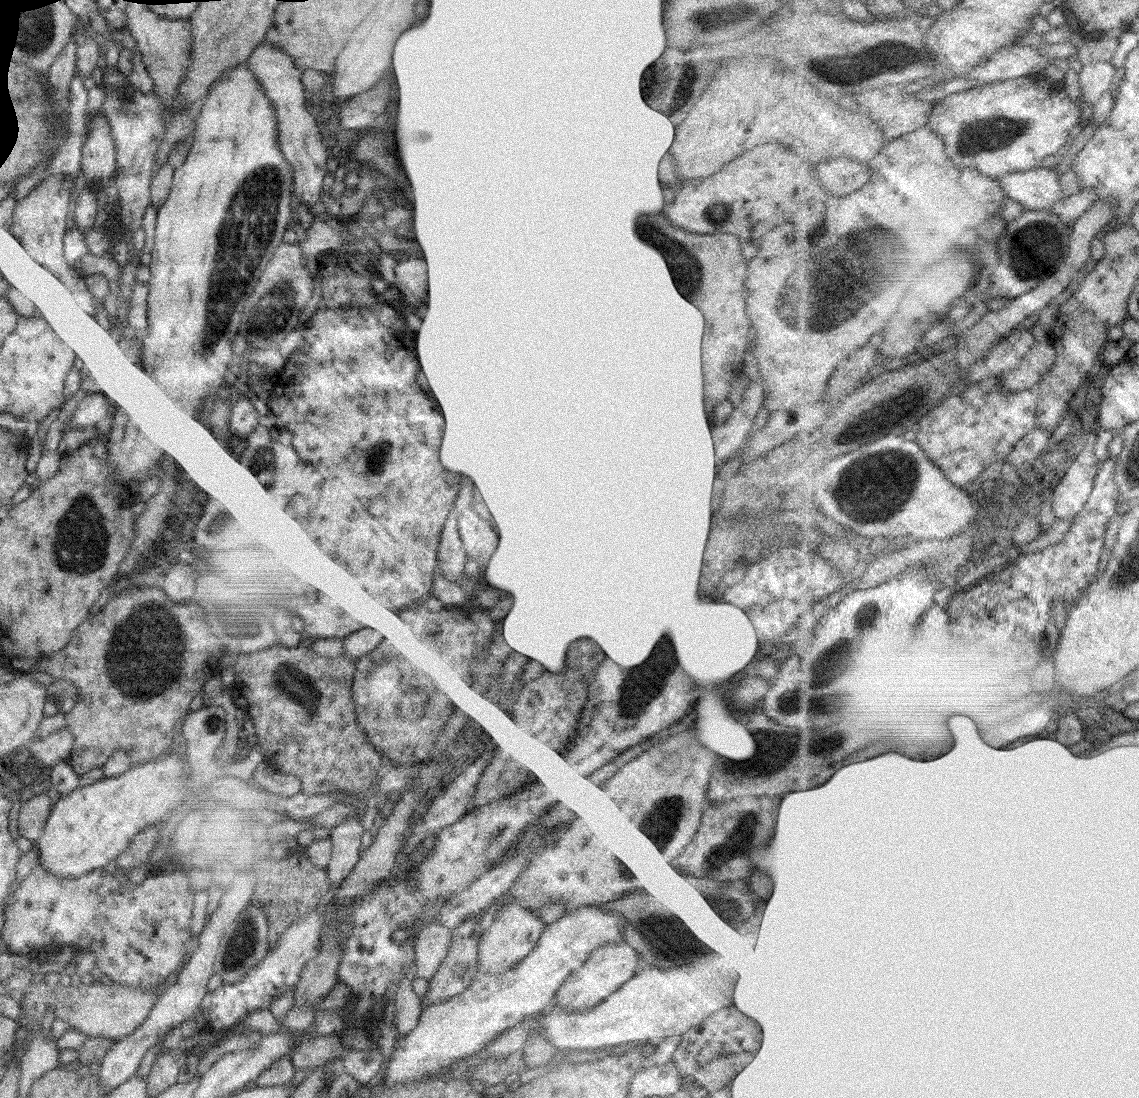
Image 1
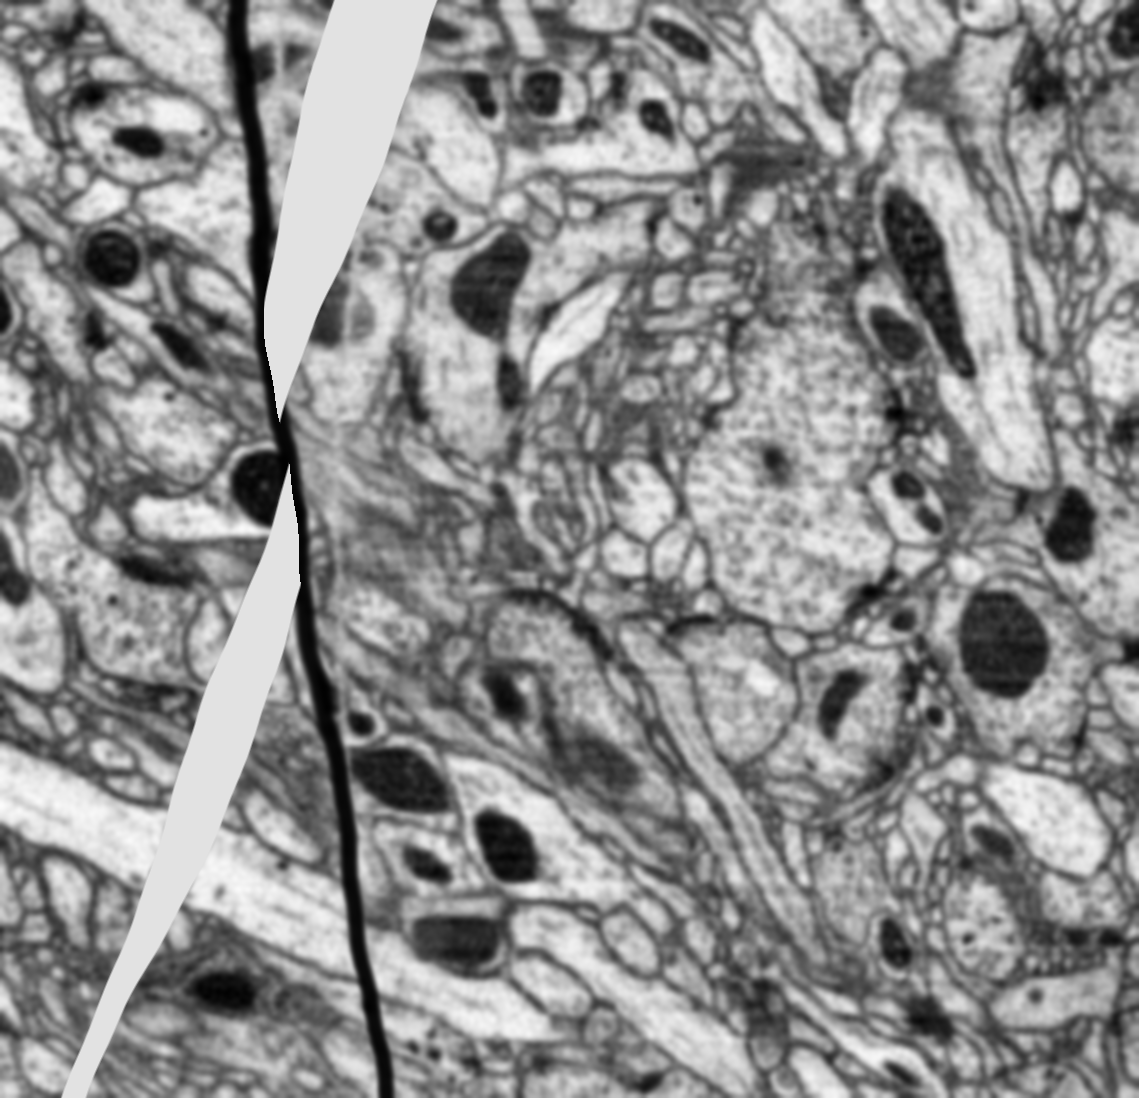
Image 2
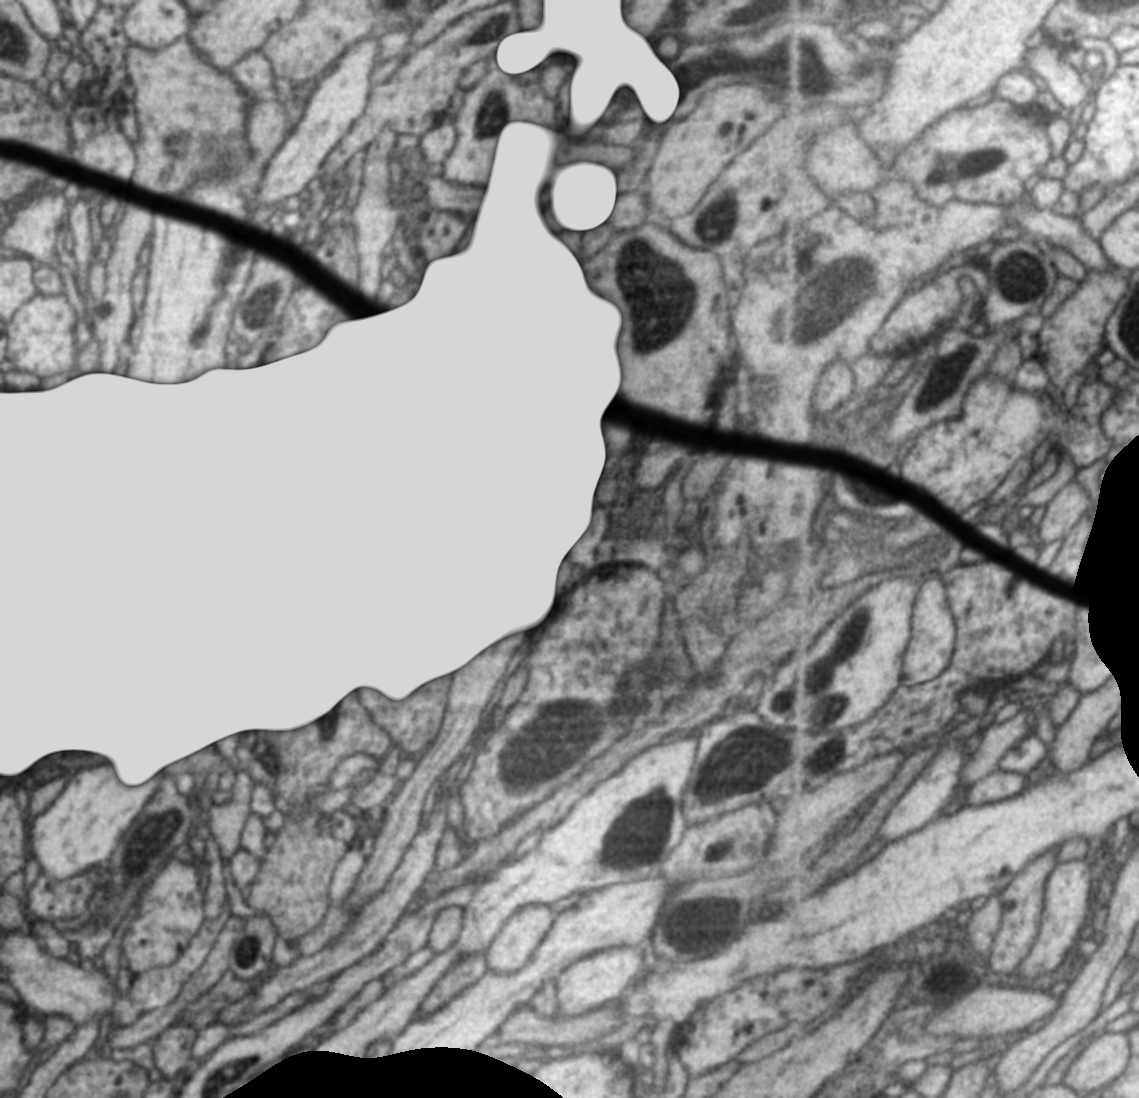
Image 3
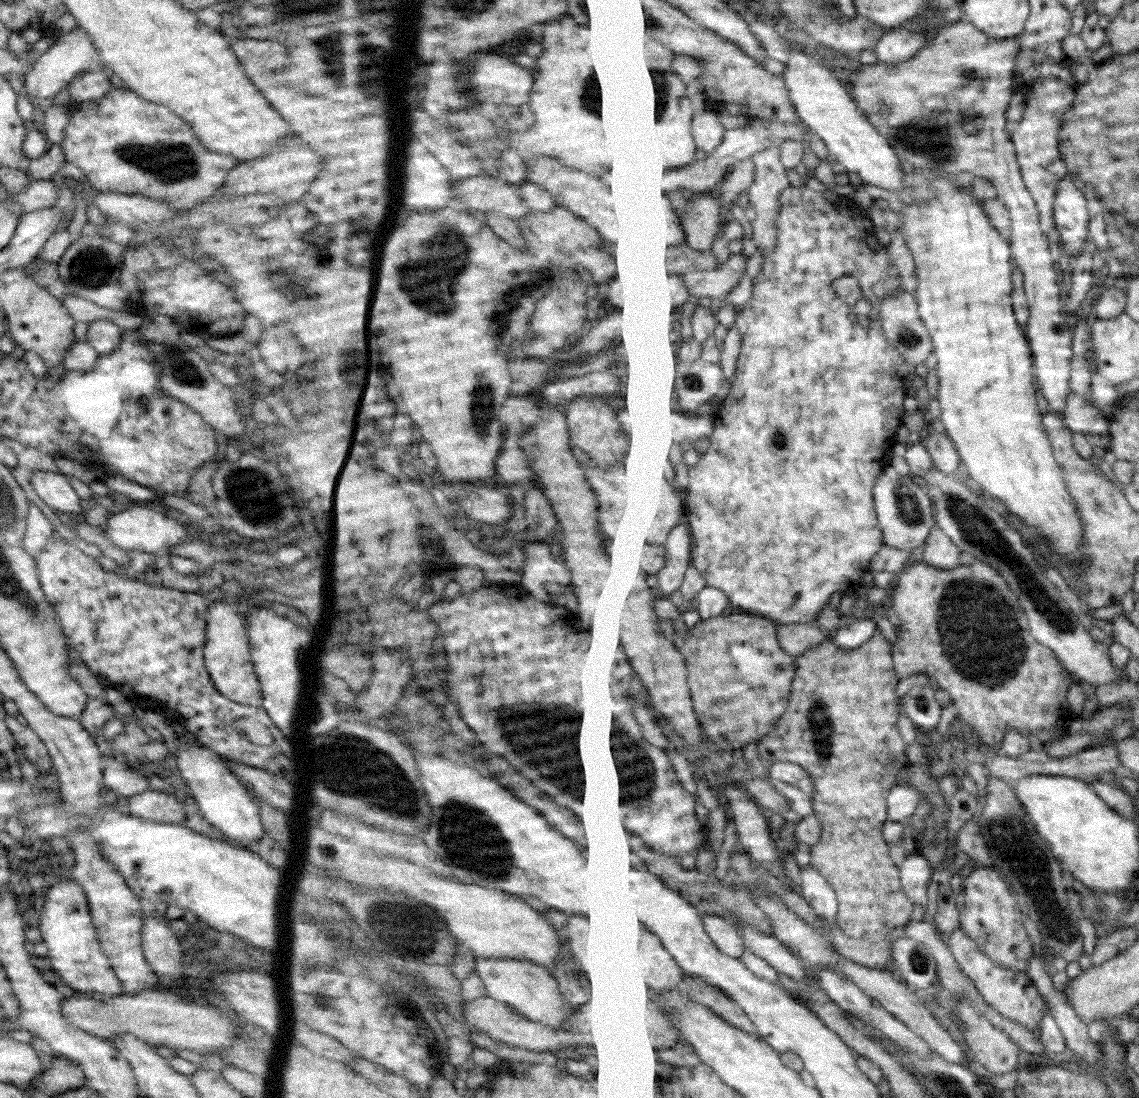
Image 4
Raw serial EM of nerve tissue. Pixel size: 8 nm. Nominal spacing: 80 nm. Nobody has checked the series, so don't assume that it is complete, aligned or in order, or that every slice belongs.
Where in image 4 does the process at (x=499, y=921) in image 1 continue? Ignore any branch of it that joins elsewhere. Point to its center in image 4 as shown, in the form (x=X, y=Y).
(x=643, y=952)

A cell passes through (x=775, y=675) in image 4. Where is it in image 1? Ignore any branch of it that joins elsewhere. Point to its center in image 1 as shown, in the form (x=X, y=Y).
(x=441, y=644)

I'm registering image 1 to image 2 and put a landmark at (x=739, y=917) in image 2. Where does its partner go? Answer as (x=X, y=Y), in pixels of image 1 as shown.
(x=391, y=929)

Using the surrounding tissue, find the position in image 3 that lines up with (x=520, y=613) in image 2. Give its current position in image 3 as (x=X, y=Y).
(x=627, y=588)

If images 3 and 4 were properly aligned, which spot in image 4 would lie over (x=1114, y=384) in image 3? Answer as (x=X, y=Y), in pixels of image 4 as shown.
(x=0, y=371)

